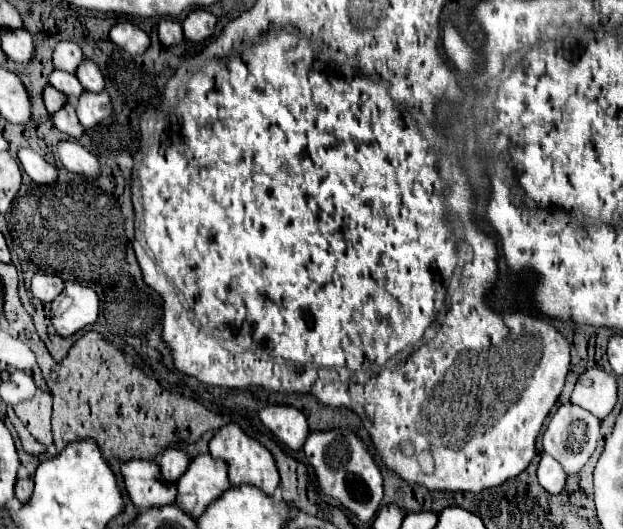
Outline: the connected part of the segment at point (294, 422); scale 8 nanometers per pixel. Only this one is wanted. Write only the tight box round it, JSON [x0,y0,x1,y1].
[259,406,309,452]

